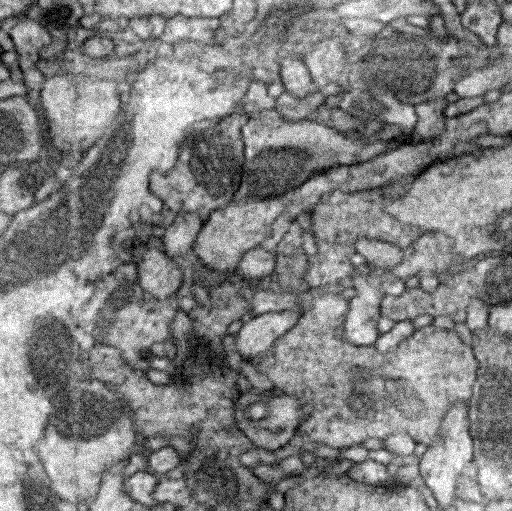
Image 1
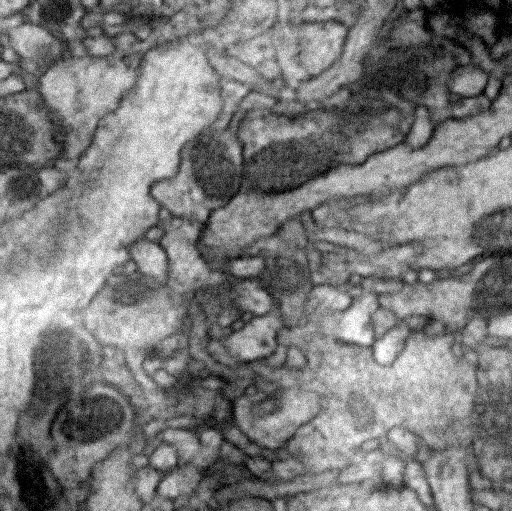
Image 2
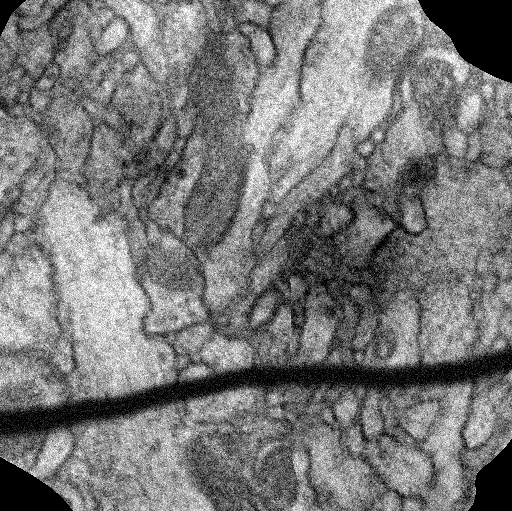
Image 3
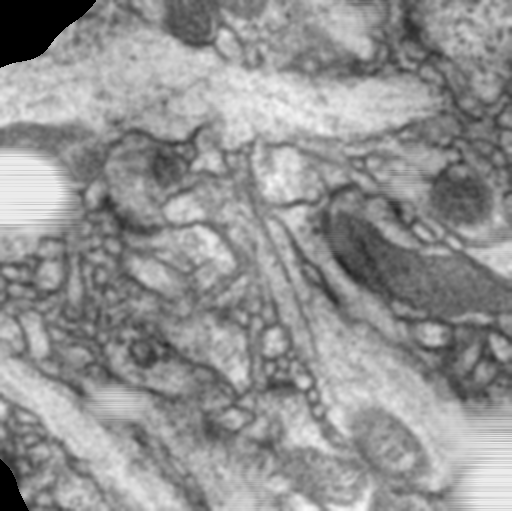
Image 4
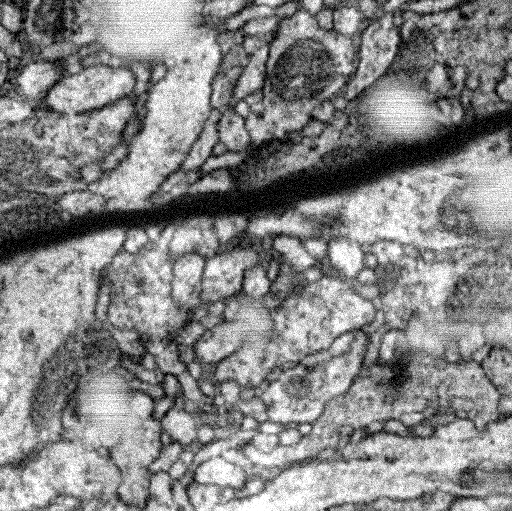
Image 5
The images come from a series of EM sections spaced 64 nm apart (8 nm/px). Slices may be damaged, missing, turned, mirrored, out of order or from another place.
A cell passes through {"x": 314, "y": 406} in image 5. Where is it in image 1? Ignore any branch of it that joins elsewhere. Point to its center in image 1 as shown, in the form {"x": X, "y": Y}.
{"x": 270, "y": 420}

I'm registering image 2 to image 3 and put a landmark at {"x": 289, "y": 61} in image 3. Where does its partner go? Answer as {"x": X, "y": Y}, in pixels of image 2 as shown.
{"x": 424, "y": 163}

